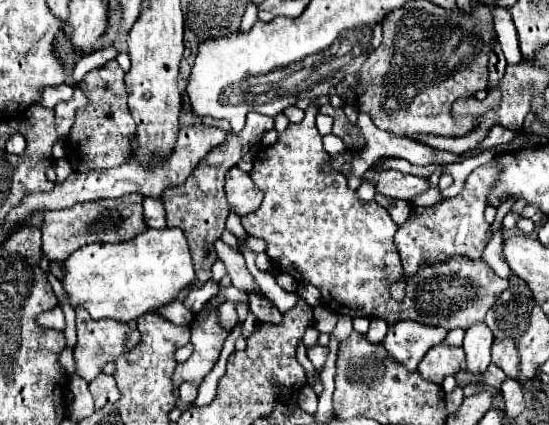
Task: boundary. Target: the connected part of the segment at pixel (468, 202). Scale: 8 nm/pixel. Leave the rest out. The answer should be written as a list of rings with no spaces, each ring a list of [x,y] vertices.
[[[495,162],[475,168],[467,178],[465,190],[455,198],[445,199],[429,208],[427,206],[411,208],[411,216],[395,234],[395,244],[401,256],[401,264],[403,264],[403,278],[391,284],[389,288],[391,298],[395,298],[397,302],[405,300],[407,280],[415,276],[419,268],[425,268],[431,264],[443,264],[445,260],[453,256],[467,256],[471,260],[481,258],[483,248],[491,240],[491,226],[485,222],[483,210],[485,210],[485,196],[489,192],[489,186],[495,182],[497,172],[499,172],[495,168],[497,168]]]

